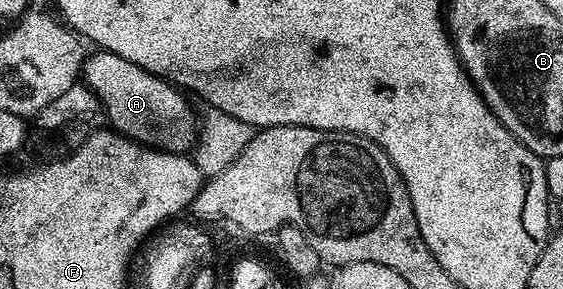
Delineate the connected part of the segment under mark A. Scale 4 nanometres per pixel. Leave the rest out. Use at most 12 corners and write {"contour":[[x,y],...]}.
{"contour":[[100,49],[83,83],[108,126],[147,147],[195,143],[186,96]]}

